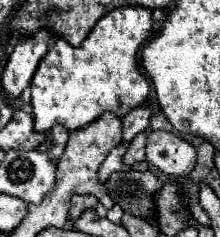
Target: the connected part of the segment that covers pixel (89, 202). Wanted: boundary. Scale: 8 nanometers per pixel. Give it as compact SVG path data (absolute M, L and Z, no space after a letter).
M74 195L72 197L72 205L70 205L70 219L76 221L80 217L80 213L84 213L86 209L96 207L96 197L86 197L86 195Z

